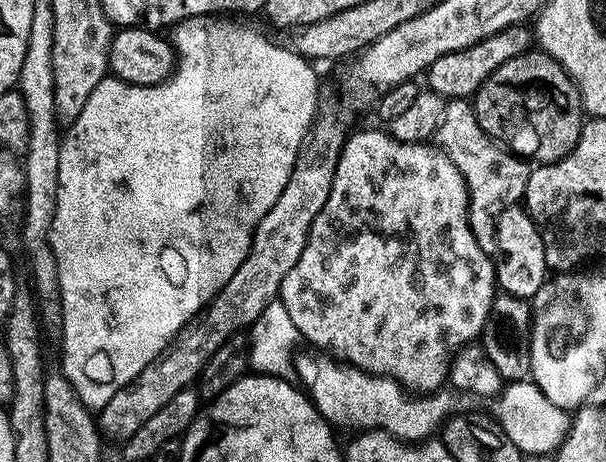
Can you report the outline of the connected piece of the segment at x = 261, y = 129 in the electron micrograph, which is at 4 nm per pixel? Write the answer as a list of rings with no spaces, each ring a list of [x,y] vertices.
[[[195,16],[189,20],[175,25],[174,31],[171,33],[170,39],[172,46],[176,50],[178,57],[176,61],[176,70],[168,79],[154,86],[138,86],[137,84],[127,84],[124,80],[115,78],[105,78],[102,82],[98,82],[98,86],[94,86],[94,94],[90,94],[90,98],[86,98],[86,106],[82,106],[82,114],[78,114],[78,118],[71,121],[67,125],[66,131],[63,133],[60,141],[60,157],[58,158],[58,202],[54,210],[54,222],[52,223],[52,249],[54,250],[54,258],[58,262],[58,286],[60,287],[60,301],[62,302],[62,330],[60,336],[64,340],[64,365],[62,371],[64,376],[74,386],[74,390],[78,394],[78,398],[90,410],[99,410],[106,406],[106,402],[110,402],[110,398],[114,398],[114,394],[118,389],[131,384],[134,378],[138,378],[138,374],[142,374],[142,370],[146,370],[146,366],[150,366],[150,362],[154,362],[166,350],[166,346],[176,337],[184,328],[185,324],[189,324],[198,313],[206,308],[213,298],[216,297],[226,286],[226,282],[230,282],[230,278],[234,274],[236,265],[243,262],[248,253],[248,248],[252,245],[252,234],[256,231],[258,222],[262,222],[262,218],[266,218],[266,214],[274,202],[278,202],[278,198],[282,194],[282,190],[286,190],[286,182],[290,182],[290,174],[296,165],[296,159],[300,157],[300,149],[304,147],[312,130],[312,125],[318,119],[318,111],[316,107],[320,104],[320,84],[316,81],[316,72],[311,63],[305,60],[303,56],[293,52],[291,47],[275,44],[268,36],[263,36],[256,28],[251,28],[248,24],[239,24],[236,18],[217,18],[216,16]]]

